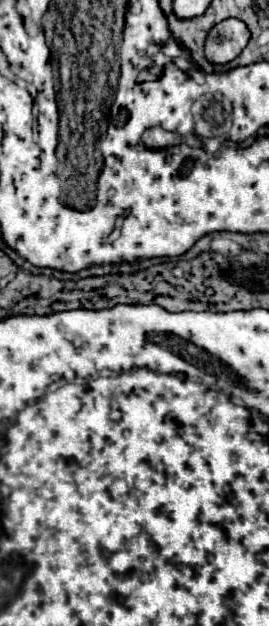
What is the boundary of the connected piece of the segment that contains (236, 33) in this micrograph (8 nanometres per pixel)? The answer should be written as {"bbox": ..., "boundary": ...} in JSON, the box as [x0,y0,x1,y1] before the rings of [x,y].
{"bbox":[204,18,250,64],"boundary":[[[236,18],[222,20],[208,32],[204,56],[210,64],[228,64],[244,50],[248,40],[250,32],[242,20]]]}

